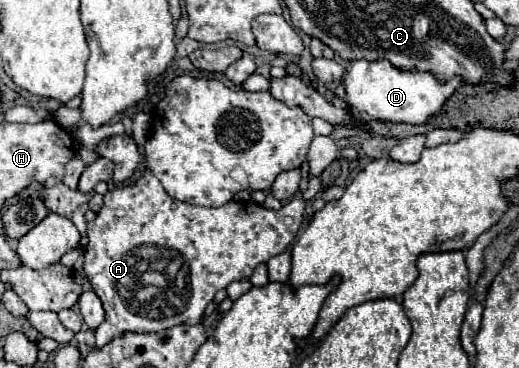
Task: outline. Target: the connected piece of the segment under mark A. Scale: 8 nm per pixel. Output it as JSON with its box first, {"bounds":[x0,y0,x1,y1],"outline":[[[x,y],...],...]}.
{"bounds":[83,170,305,348],"outline":[[[147,170],[133,186],[121,186],[105,194],[105,204],[87,226],[83,272],[105,308],[105,322],[95,330],[97,348],[125,332],[161,332],[179,324],[199,324],[205,306],[217,290],[235,280],[249,280],[259,264],[281,254],[295,238],[303,220],[305,202],[293,198],[281,210],[267,210],[255,202],[227,202],[219,208],[203,208],[171,198],[161,182]]]}

